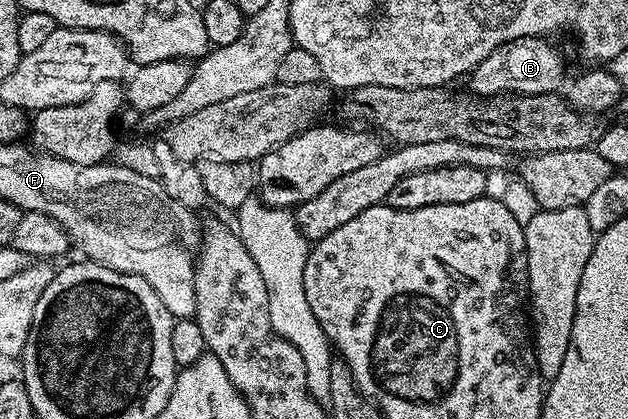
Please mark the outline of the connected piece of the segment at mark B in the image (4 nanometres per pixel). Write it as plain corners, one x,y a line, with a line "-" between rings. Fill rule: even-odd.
534,35
521,37
493,49
485,61
471,68
470,90
480,97
510,93
512,95
540,95
555,93
564,86
563,59
557,48
546,38

